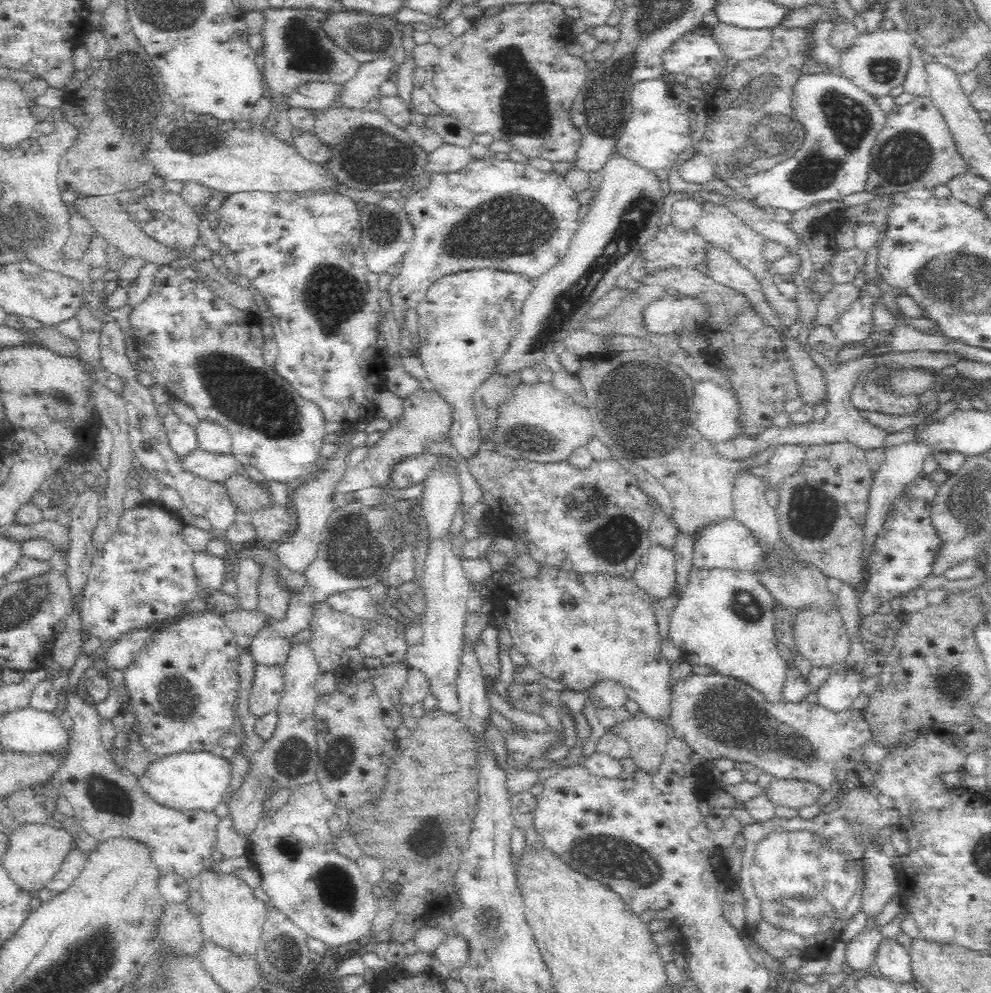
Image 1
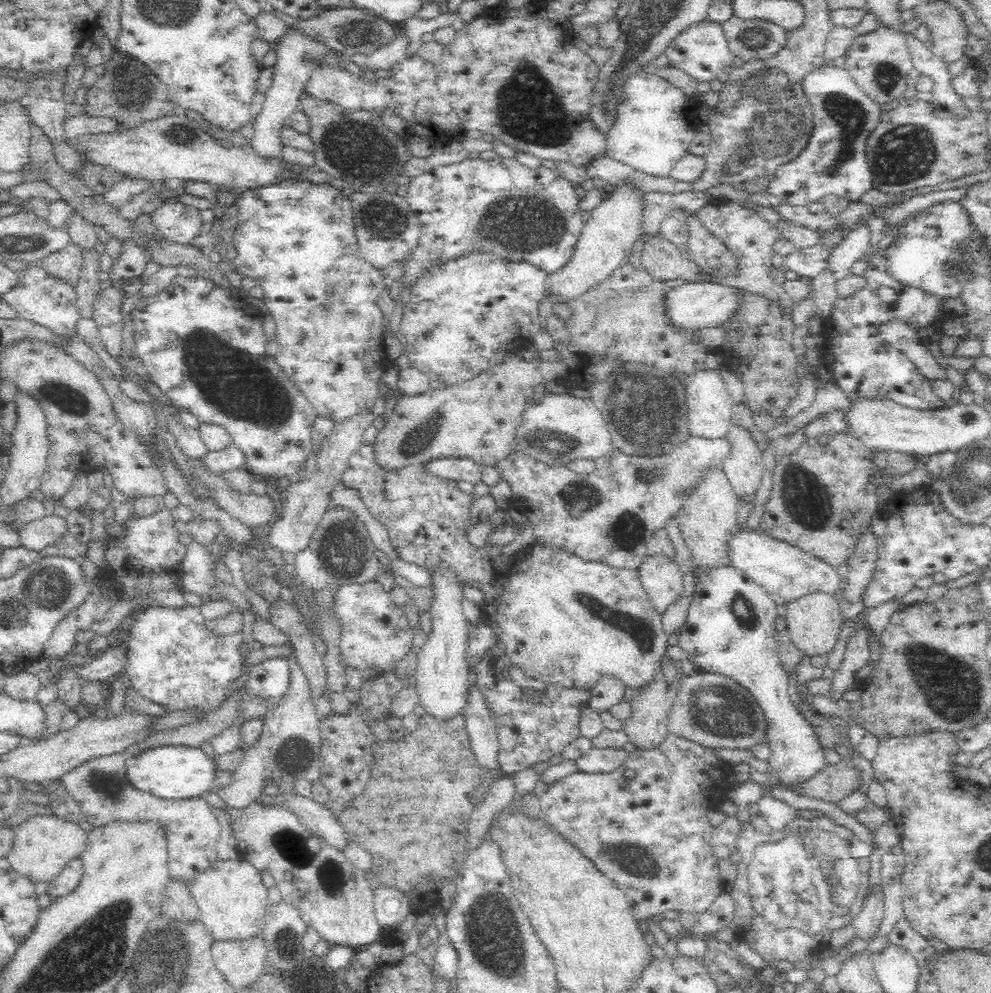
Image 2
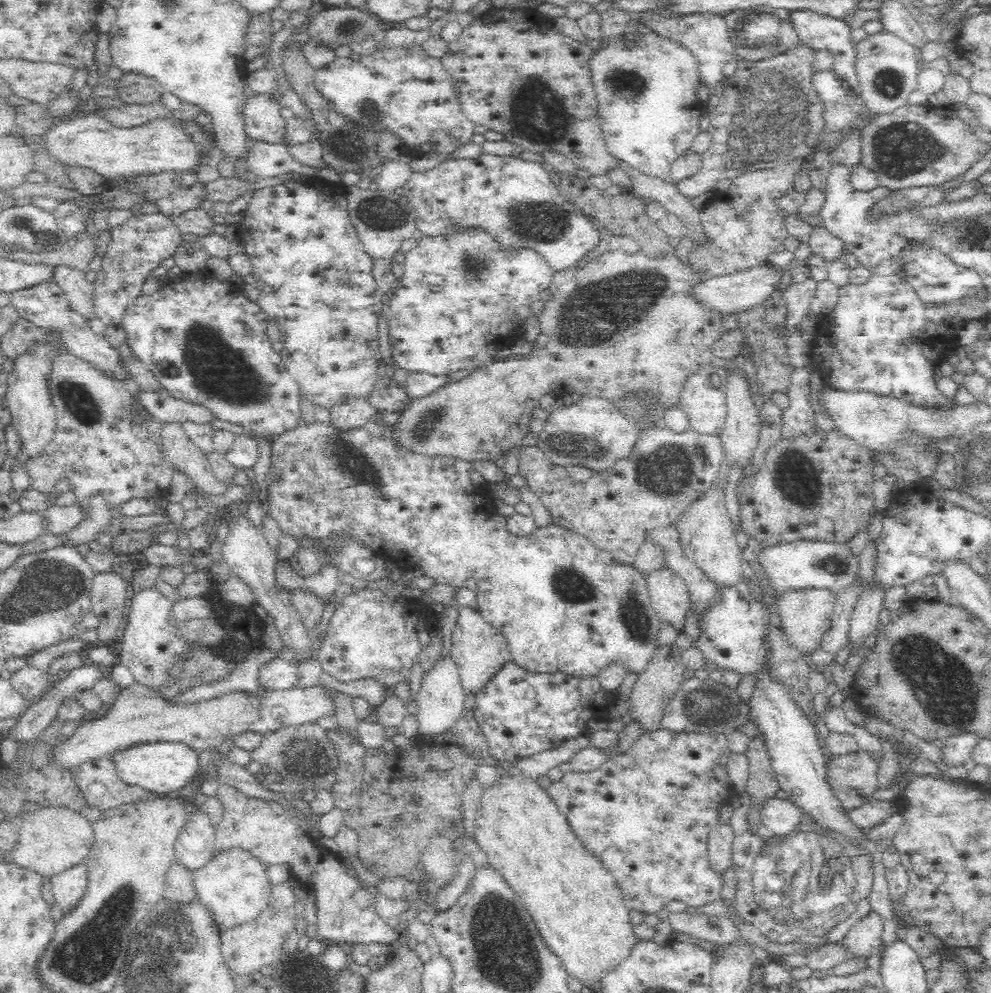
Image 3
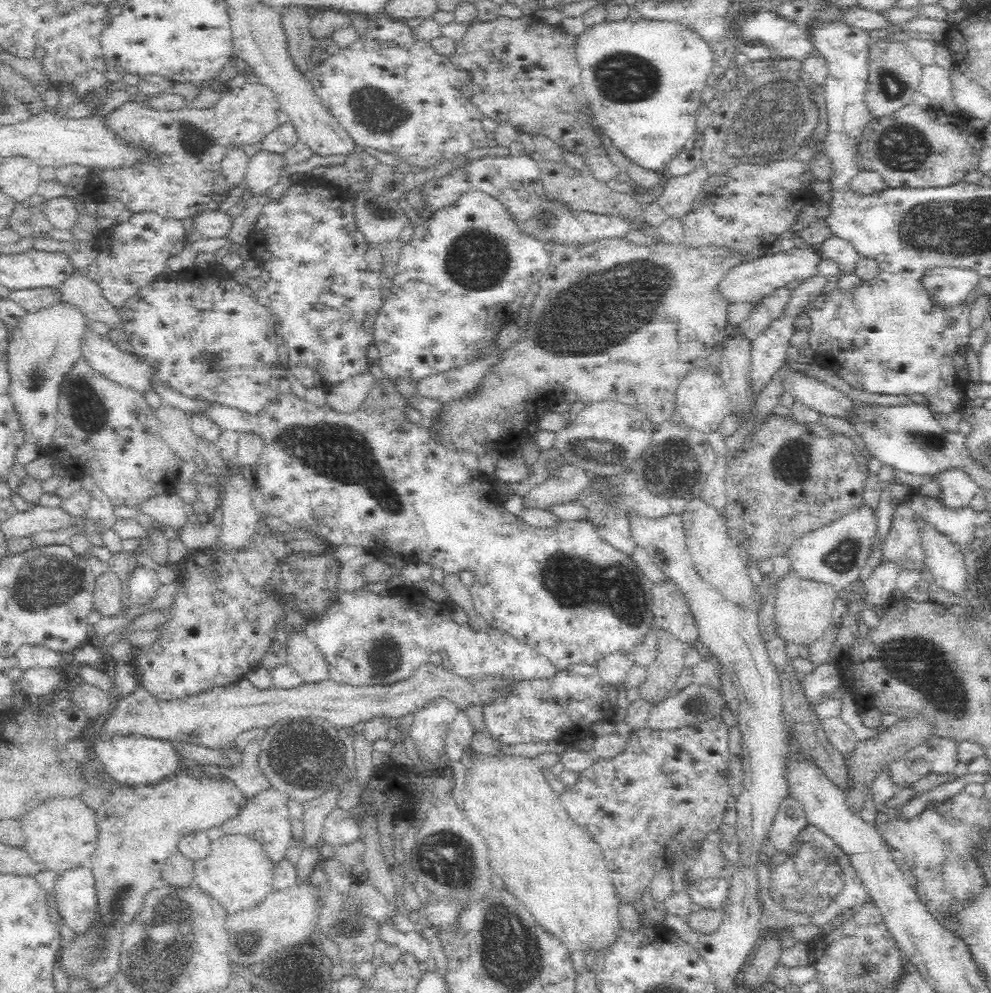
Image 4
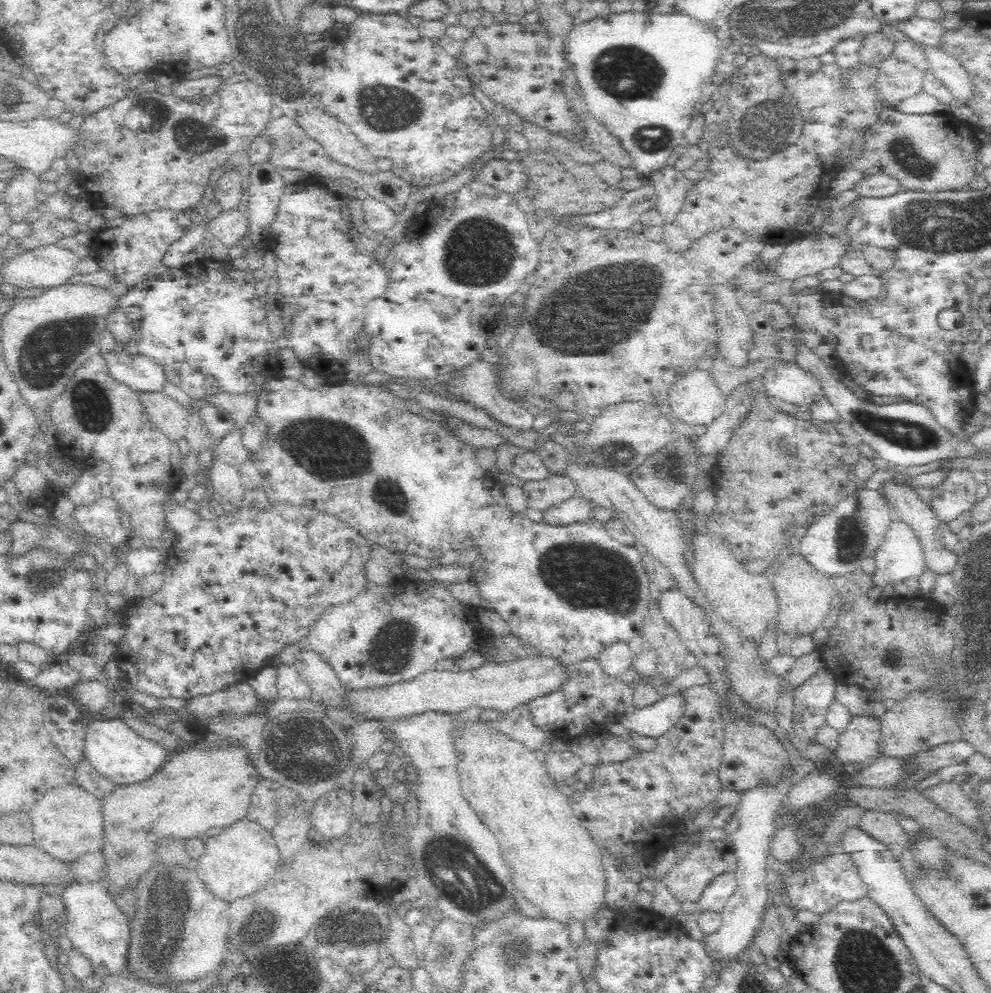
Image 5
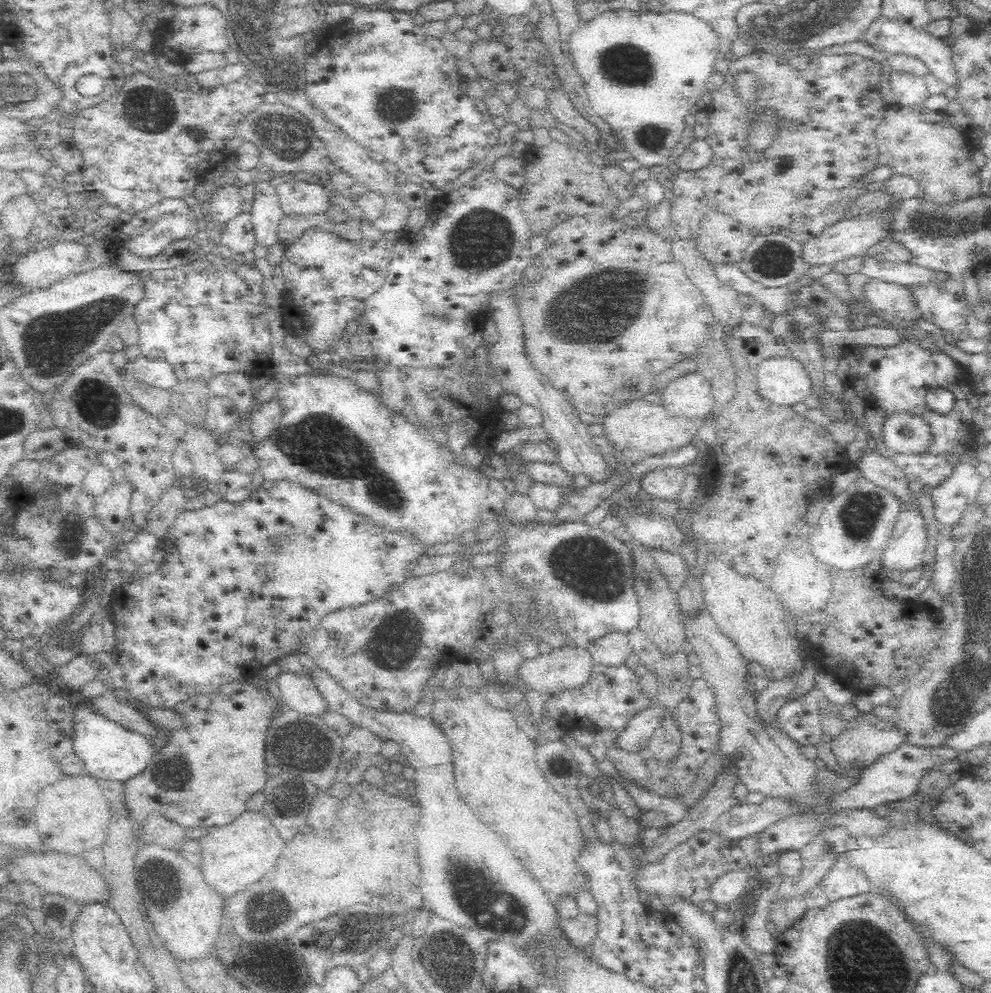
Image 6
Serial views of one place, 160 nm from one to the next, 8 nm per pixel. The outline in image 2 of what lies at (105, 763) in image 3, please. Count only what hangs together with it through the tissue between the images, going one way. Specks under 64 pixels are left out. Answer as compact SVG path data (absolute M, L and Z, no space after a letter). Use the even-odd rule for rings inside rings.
M111 754L109 757L84 762L84 764L76 767L75 770L70 770L61 778L64 785L68 787L68 791L72 793L72 797L78 802L84 819L89 821L94 827L101 826L100 824L110 822L110 820L118 820L118 818L123 818L124 820L156 818L161 820L168 827L168 866L170 866L170 876L182 881L189 881L196 874L204 872L206 868L210 868L212 862L218 860L216 858L216 848L218 842L220 842L221 828L218 825L218 819L213 815L212 808L204 796L188 799L164 799L156 797L147 791L138 791L126 779L125 755L121 754Z

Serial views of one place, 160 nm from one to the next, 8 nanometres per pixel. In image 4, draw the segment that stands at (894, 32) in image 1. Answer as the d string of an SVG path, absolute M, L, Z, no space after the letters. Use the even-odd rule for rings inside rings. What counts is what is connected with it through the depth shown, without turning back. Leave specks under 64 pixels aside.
M872 41L869 46L869 77L865 104L870 118L882 118L899 108L912 103L913 97L919 92L919 82L923 73L918 61L906 52L903 43L896 41Z

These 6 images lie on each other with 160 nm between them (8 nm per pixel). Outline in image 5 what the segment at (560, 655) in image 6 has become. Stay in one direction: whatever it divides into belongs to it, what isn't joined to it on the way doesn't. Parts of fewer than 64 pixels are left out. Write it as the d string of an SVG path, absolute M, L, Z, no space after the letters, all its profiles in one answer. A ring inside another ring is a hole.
M541 654L526 657L514 658L510 662L486 662L473 670L460 671L445 665L441 670L438 668L421 674L411 681L402 681L392 686L385 686L382 689L366 689L363 691L349 691L350 700L355 708L369 716L389 716L390 718L402 718L410 714L422 714L426 711L436 711L450 715L460 710L468 710L472 706L483 709L495 708L502 713L516 708L518 704L533 701L535 698L543 697L555 690L560 690L567 684L570 678L569 668L571 664L564 664L561 656L552 654Z

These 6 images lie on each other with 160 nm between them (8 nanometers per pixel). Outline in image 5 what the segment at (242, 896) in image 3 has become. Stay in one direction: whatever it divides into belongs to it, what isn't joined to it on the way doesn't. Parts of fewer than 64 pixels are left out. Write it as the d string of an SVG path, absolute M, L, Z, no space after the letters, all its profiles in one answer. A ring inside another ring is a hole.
M250 818L224 828L218 836L206 840L206 852L198 860L198 874L206 888L222 900L234 900L256 892L268 882L280 864L280 852L272 834Z

